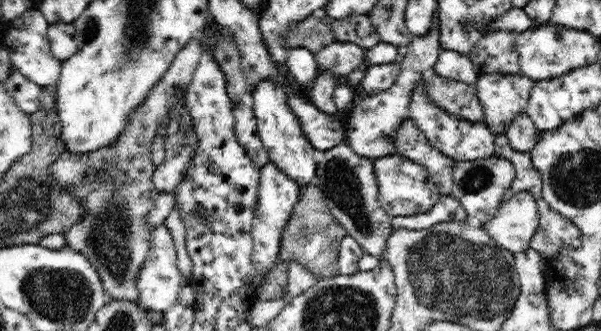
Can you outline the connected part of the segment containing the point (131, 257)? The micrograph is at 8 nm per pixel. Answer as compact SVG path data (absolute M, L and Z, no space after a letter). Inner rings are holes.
M197 37L191 38L177 52L171 66L145 96L145 102L129 116L125 130L111 146L73 154L62 144L57 160L50 166L56 185L64 192L72 192L85 210L85 216L63 233L67 247L83 254L96 268L101 285L105 286L105 293L109 293L112 300L130 300L143 310L147 308L139 301L138 272L150 252L152 230L146 224L146 218L160 193L152 181L156 165L148 145L156 135L156 128L167 124L169 108L173 108L181 94L186 92L202 52L202 44Z

